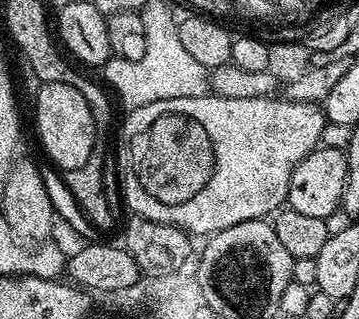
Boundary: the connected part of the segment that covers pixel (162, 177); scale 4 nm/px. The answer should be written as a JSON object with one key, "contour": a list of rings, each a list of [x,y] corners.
{"contour":[[[205,94],[200,97],[176,97],[172,100],[153,101],[152,104],[133,107],[127,114],[130,115],[123,120],[122,135],[118,138],[118,174],[122,177],[122,194],[126,197],[129,213],[153,222],[168,222],[194,236],[218,234],[232,224],[240,224],[257,218],[265,219],[273,215],[286,202],[288,184],[292,180],[292,172],[296,164],[300,164],[300,160],[304,160],[304,156],[311,154],[313,150],[319,149],[327,133],[325,130],[328,130],[326,115],[321,105],[313,102],[292,102],[285,96],[238,99]]]}

